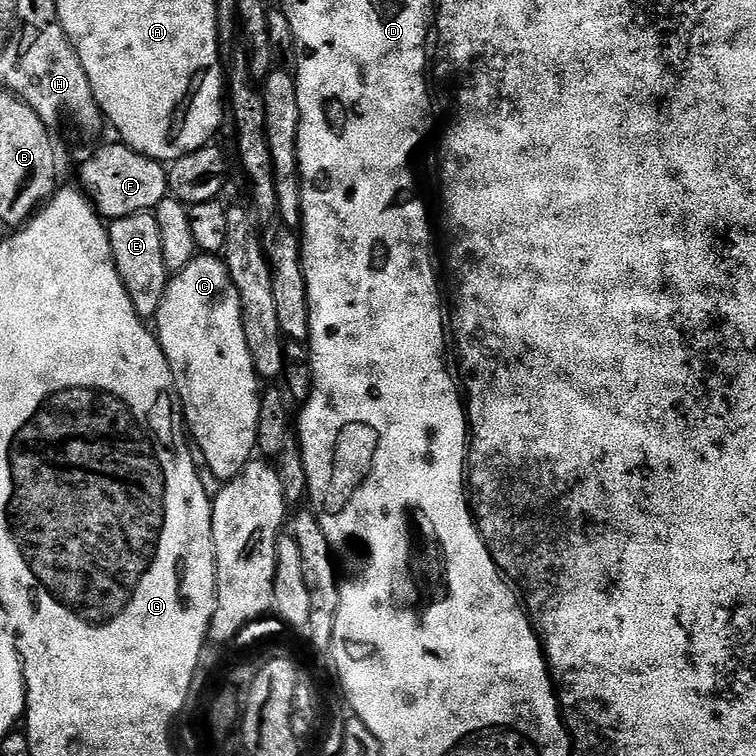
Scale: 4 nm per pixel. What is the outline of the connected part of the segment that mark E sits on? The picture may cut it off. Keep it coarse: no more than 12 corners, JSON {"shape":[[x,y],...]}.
{"shape":[[152,212],[107,225],[118,274],[142,318],[170,273]]}

